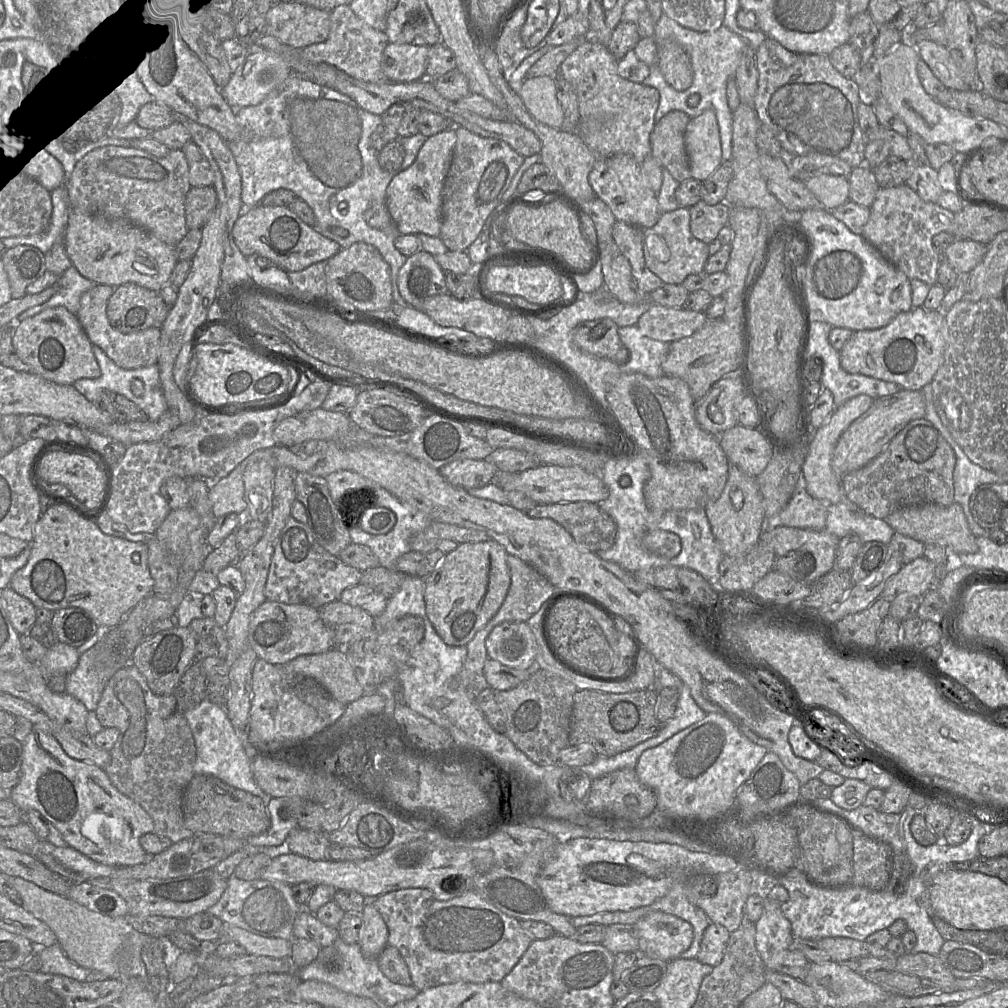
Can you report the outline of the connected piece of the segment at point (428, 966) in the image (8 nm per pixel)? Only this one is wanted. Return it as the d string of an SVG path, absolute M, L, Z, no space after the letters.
M423 888L396 890L380 895L376 899L367 900L374 900L376 908L388 927L388 944L396 947L401 953L409 968L413 985L419 991L460 981L471 983L501 982L518 963L534 939L530 933L521 926L520 920L503 913L480 894L472 890L450 900L438 900L430 890Z

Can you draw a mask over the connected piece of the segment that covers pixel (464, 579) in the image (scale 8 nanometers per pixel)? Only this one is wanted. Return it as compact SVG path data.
M493 539L477 543L462 543L455 550L445 554L441 563L424 578L426 615L446 645L466 646L498 612L511 581L507 555L505 548Z

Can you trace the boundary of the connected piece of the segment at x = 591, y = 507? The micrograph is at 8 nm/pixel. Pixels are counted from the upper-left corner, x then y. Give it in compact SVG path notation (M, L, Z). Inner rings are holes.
M581 501L539 504L524 511L531 518L550 518L592 553L610 549L616 541L617 525L597 504Z

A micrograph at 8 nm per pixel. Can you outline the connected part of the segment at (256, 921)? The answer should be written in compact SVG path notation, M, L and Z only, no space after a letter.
M233 875L228 879L227 889L222 897L207 912L225 923L256 935L294 941L293 925L302 909L303 907L293 897L292 886L289 884L261 878L245 881Z

